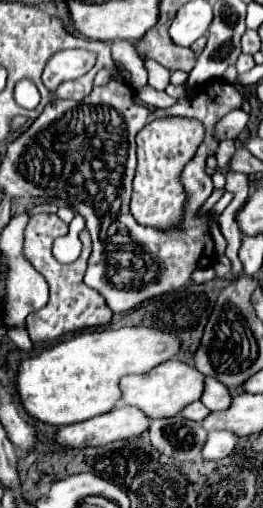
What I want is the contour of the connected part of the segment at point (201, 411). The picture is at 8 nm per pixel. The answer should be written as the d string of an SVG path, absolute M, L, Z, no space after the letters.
M192 401L190 405L186 405L184 409L182 409L182 415L186 417L186 419L192 419L192 421L202 421L204 419L204 415L208 415L210 411L200 403L200 401Z

